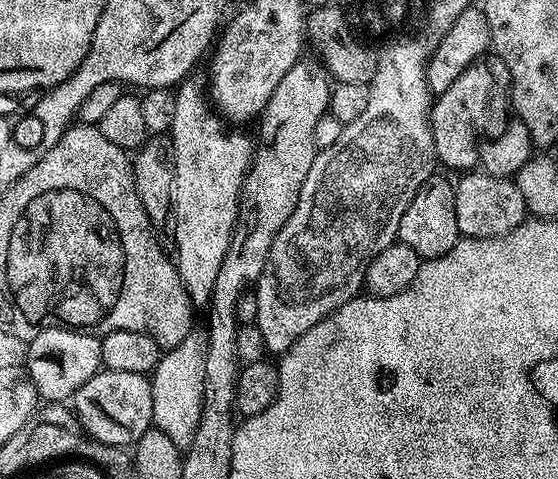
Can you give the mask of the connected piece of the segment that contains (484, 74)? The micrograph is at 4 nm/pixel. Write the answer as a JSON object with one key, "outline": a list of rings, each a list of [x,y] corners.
{"outline":[[[477,61],[470,64],[462,73],[462,77],[458,77],[458,79],[454,81],[454,85],[450,85],[450,89],[446,89],[446,93],[439,96],[439,98],[433,102],[430,112],[432,136],[434,137],[434,149],[436,150],[437,160],[439,160],[443,166],[445,163],[446,166],[453,167],[456,173],[471,172],[473,168],[481,162],[482,140],[497,139],[509,124],[509,80],[504,77],[496,79],[495,73],[492,72],[486,64],[487,62],[484,61]]]}

